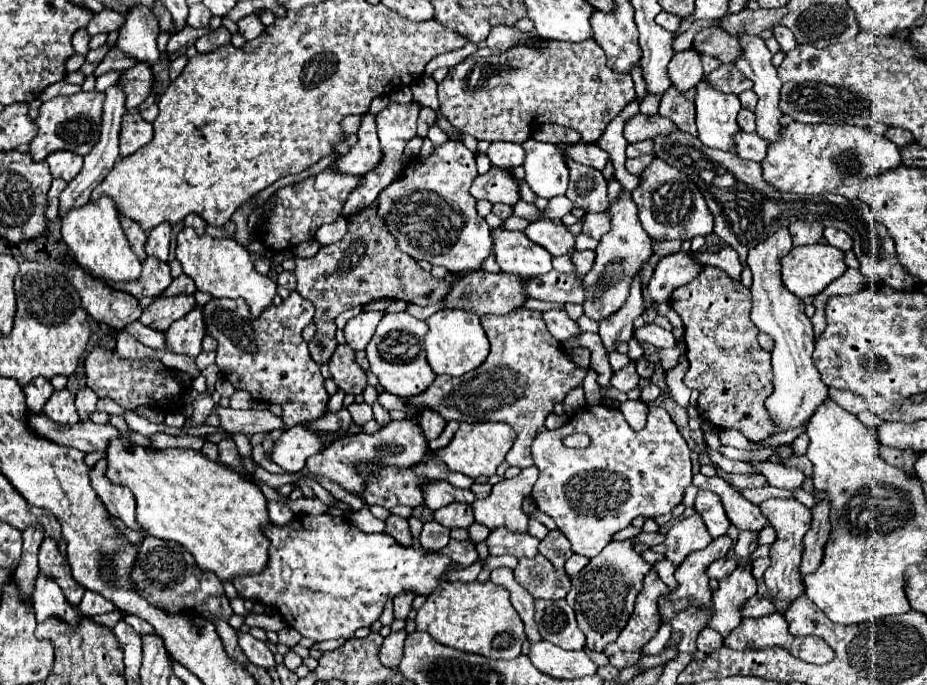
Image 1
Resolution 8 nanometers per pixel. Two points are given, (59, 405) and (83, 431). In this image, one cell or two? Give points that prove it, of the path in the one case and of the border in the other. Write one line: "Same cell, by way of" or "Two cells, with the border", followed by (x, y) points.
Two cells, with the border (43, 413), (45, 414), (45, 416), (51, 418), (53, 422), (57, 422), (57, 424), (71, 425), (80, 421)

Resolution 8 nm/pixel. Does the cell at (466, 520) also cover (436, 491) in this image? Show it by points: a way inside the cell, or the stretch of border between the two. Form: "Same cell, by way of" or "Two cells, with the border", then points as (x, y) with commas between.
Two cells, with the border (434, 511), (440, 510), (445, 506), (452, 505), (452, 503), (455, 502), (471, 505)

